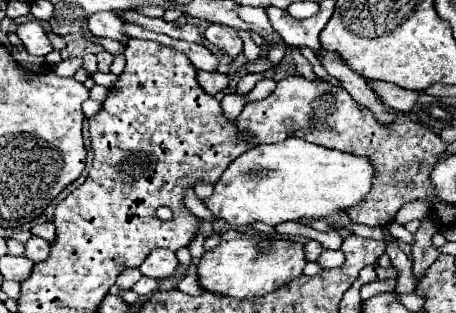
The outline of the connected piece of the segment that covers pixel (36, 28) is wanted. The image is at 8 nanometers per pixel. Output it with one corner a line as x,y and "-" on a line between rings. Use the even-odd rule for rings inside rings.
30,21
30,23
24,23
18,27
16,35
20,37
20,41
26,45
28,53
32,55
48,55
52,51
52,45
42,29
42,25
38,21

